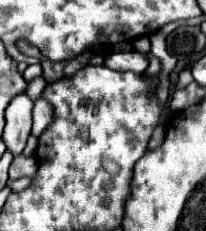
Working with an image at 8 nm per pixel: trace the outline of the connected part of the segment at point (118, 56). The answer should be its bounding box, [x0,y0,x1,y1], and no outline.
[106,50,148,74]

